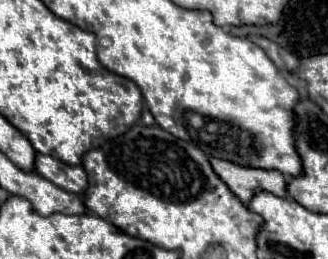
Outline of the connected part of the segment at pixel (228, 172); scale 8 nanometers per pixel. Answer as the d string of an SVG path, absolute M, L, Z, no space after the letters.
M208 156L212 170L218 178L236 194L244 204L260 190L268 190L276 196L288 196L286 178L278 170L256 170L250 166L236 166L234 162L224 162L222 158Z

